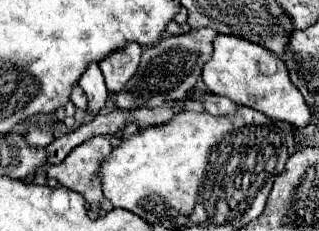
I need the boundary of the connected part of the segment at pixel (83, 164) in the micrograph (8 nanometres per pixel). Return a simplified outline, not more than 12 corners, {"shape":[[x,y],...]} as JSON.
{"shape":[[107,136],[71,150],[47,178],[108,212],[99,170],[111,150]]}

